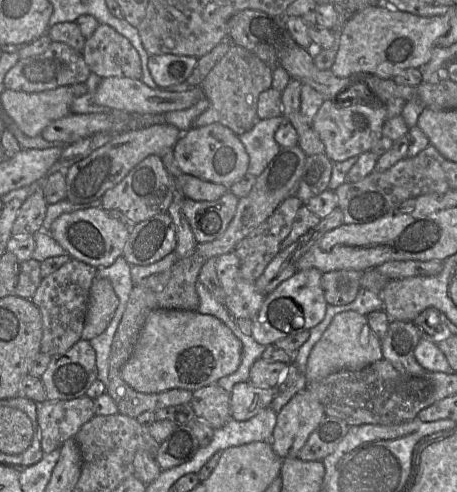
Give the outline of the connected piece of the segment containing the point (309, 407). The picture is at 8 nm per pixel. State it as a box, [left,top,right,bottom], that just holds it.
[271,389,326,459]

